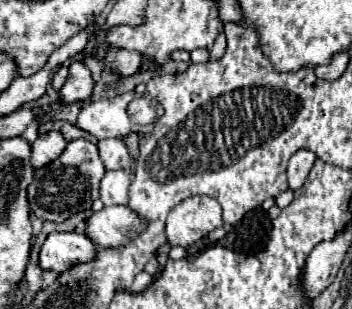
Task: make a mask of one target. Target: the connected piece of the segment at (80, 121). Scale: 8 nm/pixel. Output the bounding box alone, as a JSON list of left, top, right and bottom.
[74,93,152,139]

